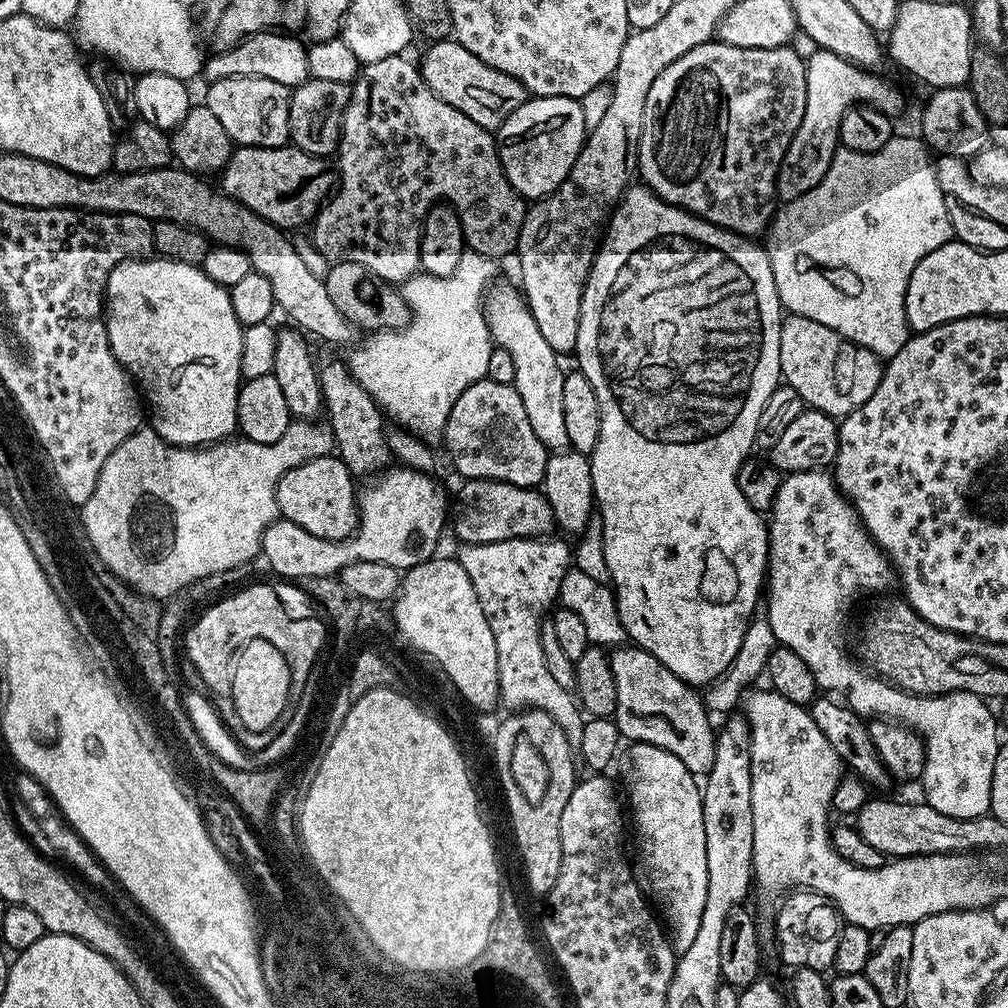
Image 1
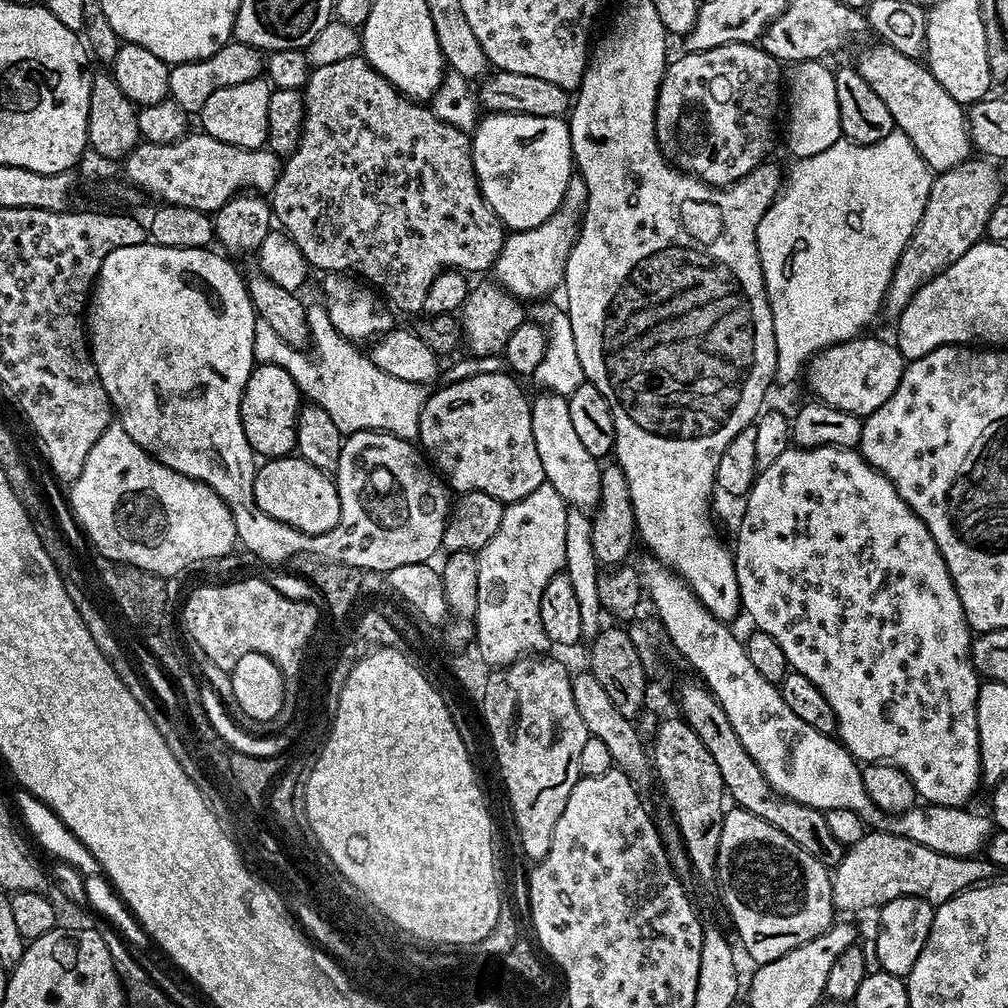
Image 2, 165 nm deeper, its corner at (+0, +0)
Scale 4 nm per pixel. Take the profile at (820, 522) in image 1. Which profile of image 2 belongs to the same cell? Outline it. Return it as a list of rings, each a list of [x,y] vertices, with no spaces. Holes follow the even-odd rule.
[[[789,446],[772,465],[766,466],[757,475],[756,481],[752,483],[752,488],[749,490],[743,504],[744,517],[741,518],[740,529],[736,532],[734,555],[736,558],[736,573],[738,574],[738,588],[740,590],[740,603],[743,611],[746,613],[747,619],[751,620],[759,631],[770,634],[770,638],[774,638],[774,642],[778,642],[778,646],[782,646],[782,654],[786,654],[788,667],[791,671],[798,674],[806,674],[806,678],[810,678],[810,682],[814,682],[814,686],[818,690],[822,690],[822,698],[826,698],[826,702],[830,702],[830,710],[834,710],[834,714],[836,715],[838,739],[843,744],[844,749],[857,762],[887,762],[894,764],[896,767],[901,768],[910,778],[917,797],[921,801],[930,804],[941,804],[947,808],[965,807],[969,803],[967,800],[975,794],[976,787],[981,787],[982,784],[980,774],[980,743],[978,742],[978,714],[976,713],[976,703],[978,702],[982,680],[976,669],[972,667],[972,641],[974,639],[974,633],[968,627],[968,619],[962,610],[962,602],[958,598],[958,590],[946,570],[946,562],[942,558],[942,554],[938,550],[938,546],[934,542],[930,530],[926,530],[926,526],[918,518],[918,514],[914,514],[914,510],[910,510],[910,506],[906,506],[906,502],[902,502],[898,490],[894,490],[891,482],[877,468],[870,467],[856,448],[835,448],[834,446],[826,446],[825,448],[797,448],[795,446]]]

